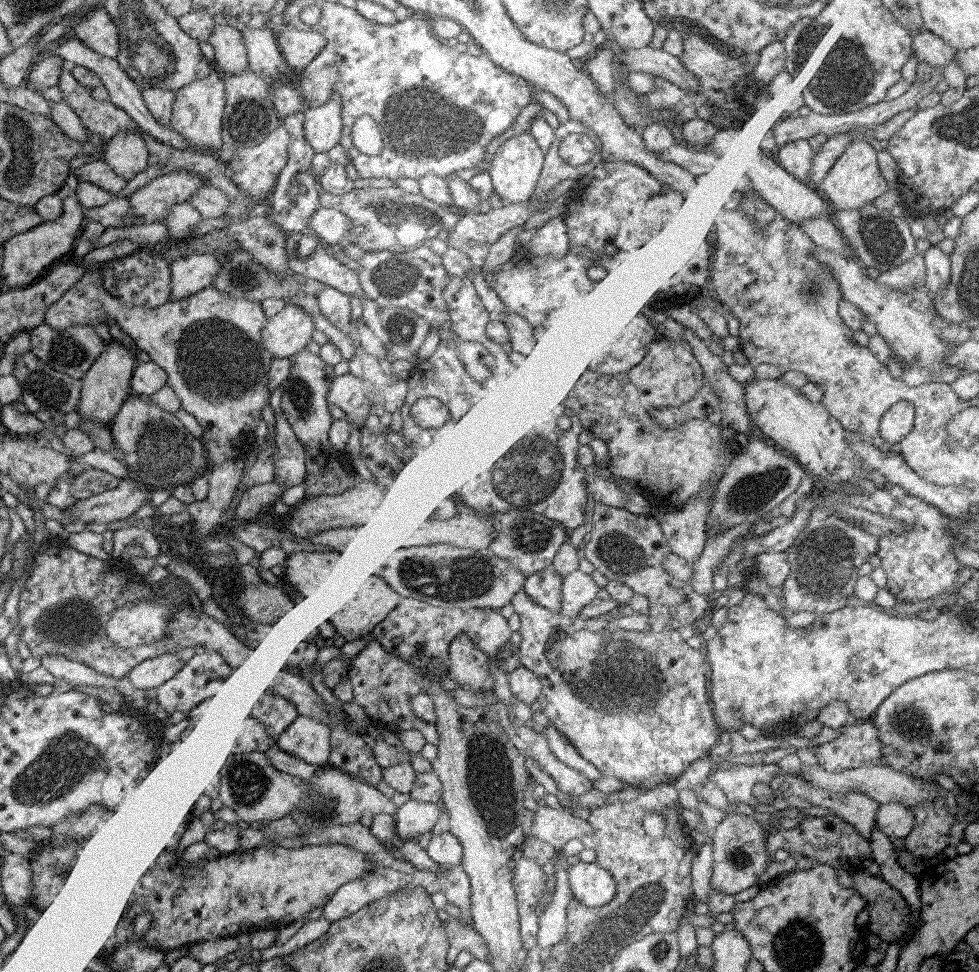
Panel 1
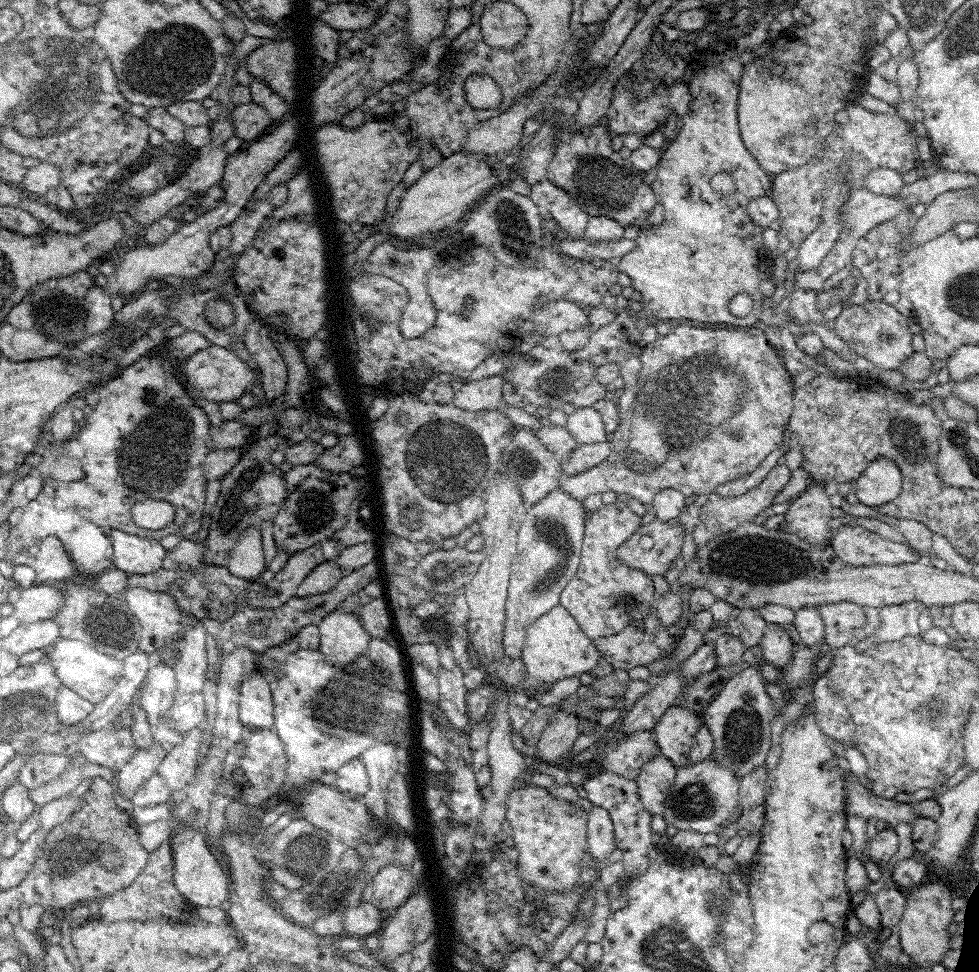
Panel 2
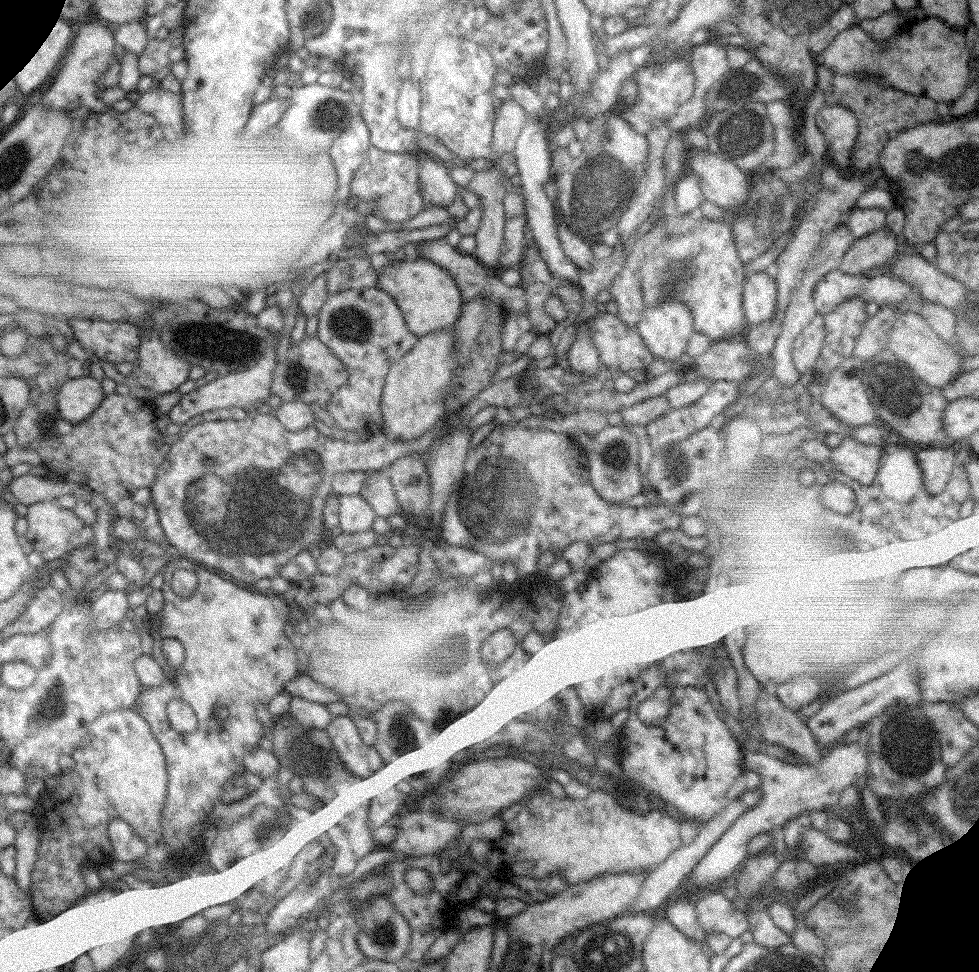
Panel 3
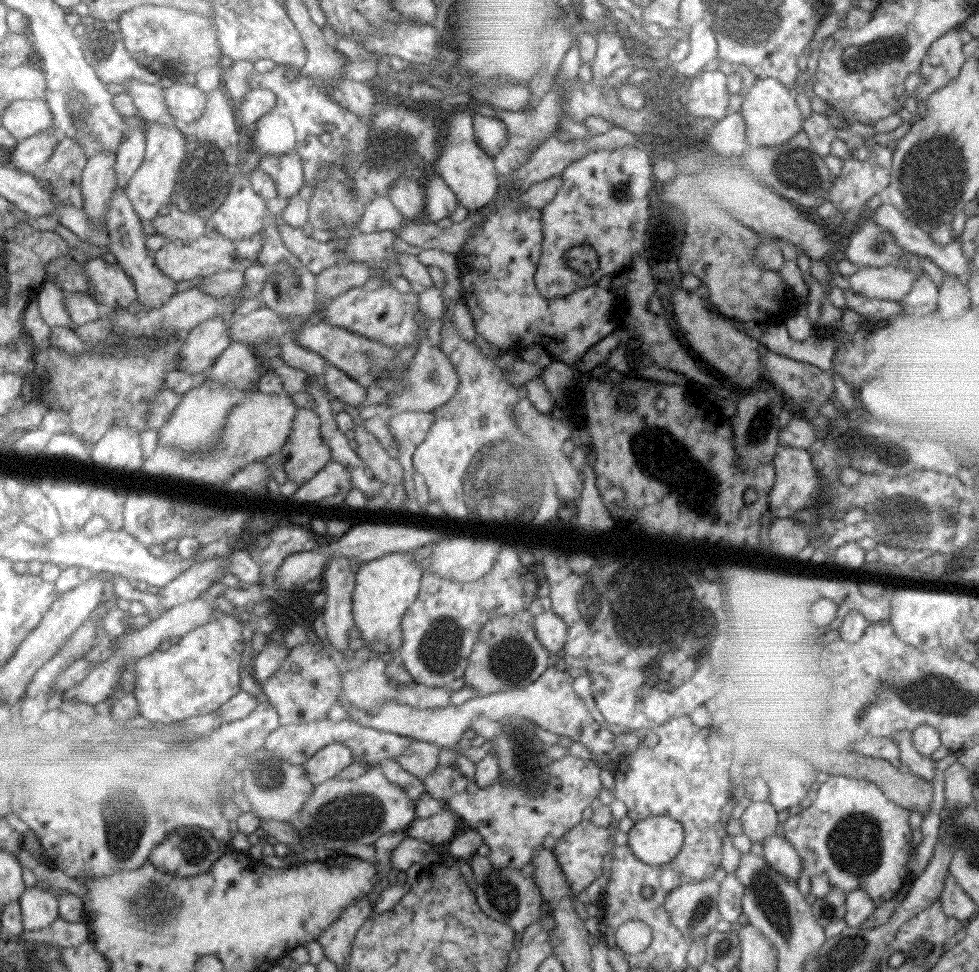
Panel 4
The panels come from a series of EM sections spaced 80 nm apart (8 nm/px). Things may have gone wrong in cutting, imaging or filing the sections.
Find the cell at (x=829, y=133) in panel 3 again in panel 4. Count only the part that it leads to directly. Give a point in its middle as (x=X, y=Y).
(x=4, y=390)

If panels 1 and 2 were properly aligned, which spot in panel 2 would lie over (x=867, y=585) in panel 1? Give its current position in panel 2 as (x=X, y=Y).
(x=639, y=151)

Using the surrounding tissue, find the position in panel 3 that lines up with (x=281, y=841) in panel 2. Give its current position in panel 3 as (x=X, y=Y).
(x=760, y=151)

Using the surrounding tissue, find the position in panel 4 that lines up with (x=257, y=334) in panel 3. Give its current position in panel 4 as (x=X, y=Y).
(x=499, y=723)

